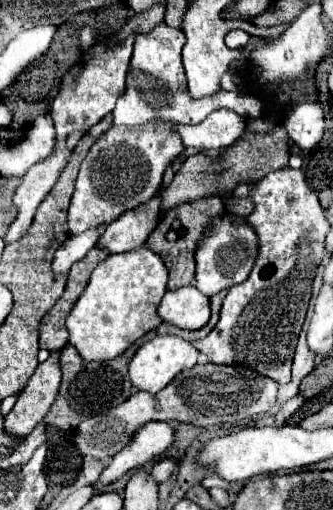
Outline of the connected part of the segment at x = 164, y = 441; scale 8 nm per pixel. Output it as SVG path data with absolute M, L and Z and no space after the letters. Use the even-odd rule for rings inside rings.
M148 422L144 424L132 438L132 442L122 448L108 468L102 472L100 480L94 484L96 492L102 492L102 488L114 480L118 480L128 470L142 468L148 460L154 460L156 456L164 454L164 450L174 442L174 428L168 422Z

